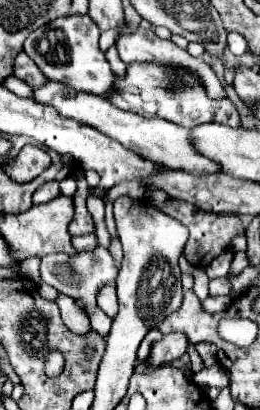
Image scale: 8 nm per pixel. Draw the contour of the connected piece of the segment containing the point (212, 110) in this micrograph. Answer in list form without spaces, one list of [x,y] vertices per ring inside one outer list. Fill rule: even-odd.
[[[127,64],[125,76],[115,76],[115,88],[105,96],[113,106],[141,114],[145,118],[165,118],[185,128],[193,128],[203,122],[221,122],[231,128],[239,128],[237,108],[229,98],[211,100],[203,92],[203,84],[191,72],[179,72],[179,68],[163,68],[161,64]]]

